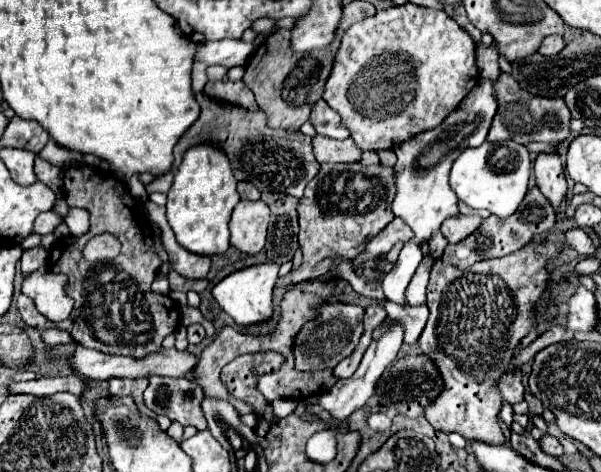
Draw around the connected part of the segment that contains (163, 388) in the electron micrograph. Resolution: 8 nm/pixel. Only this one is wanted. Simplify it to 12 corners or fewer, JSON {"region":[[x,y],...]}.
{"region":[[150,376],[144,404],[206,430],[204,392],[188,378]]}

